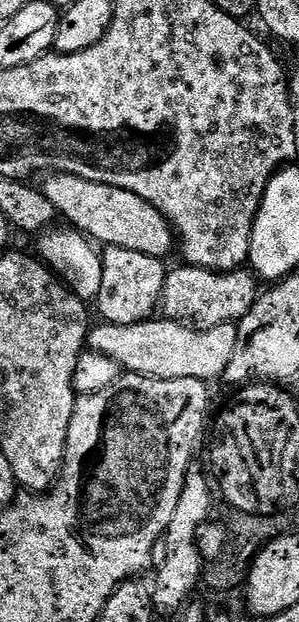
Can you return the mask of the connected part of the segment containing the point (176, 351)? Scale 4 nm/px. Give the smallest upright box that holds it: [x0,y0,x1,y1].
[87,319,235,382]

